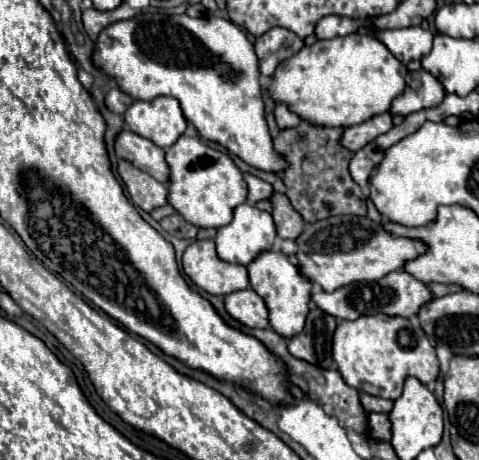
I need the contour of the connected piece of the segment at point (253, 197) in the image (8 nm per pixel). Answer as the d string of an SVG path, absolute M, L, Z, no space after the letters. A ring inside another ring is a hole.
M243 174L245 176L245 182L249 186L249 196L247 196L247 202L259 202L259 200L267 200L271 194L273 194L273 186L263 182L261 178L257 176L251 176L251 174Z

